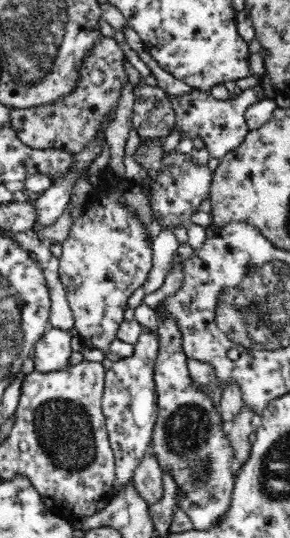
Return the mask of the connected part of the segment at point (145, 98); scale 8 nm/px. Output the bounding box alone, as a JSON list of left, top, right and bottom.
[132,82,175,137]

